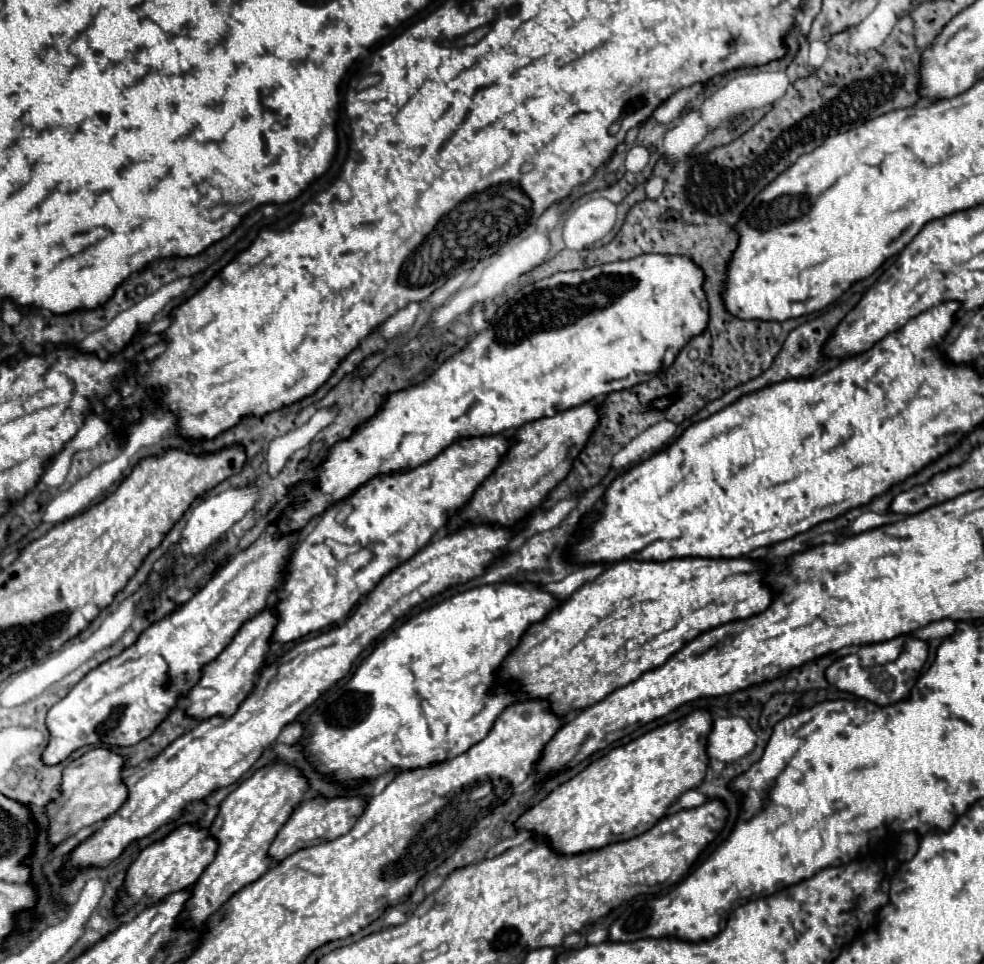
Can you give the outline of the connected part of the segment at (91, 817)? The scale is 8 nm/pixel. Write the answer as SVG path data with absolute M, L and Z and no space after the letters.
M100 746L100 748L88 750L86 754L72 760L64 768L62 782L60 782L60 796L46 804L46 818L50 820L46 838L52 846L62 844L70 836L78 834L82 828L88 828L88 826L112 816L124 804L128 790L120 780L122 766L124 766L122 756L114 754L106 746Z

